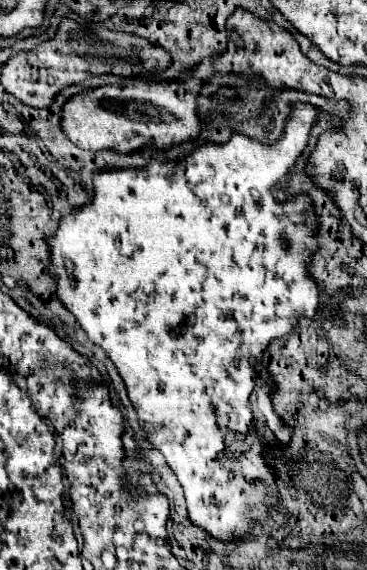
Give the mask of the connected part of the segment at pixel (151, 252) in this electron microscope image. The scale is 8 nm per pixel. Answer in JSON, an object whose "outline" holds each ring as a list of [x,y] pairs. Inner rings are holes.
{"outline":[[[292,103],[290,107],[292,107],[292,111],[288,115],[288,125],[284,127],[284,133],[278,139],[278,143],[256,143],[250,137],[234,131],[231,140],[226,144],[204,143],[204,145],[198,145],[190,155],[184,155],[184,159],[180,163],[176,163],[176,165],[180,165],[180,169],[172,169],[174,163],[170,163],[170,161],[158,161],[152,157],[148,161],[148,165],[142,169],[114,167],[114,169],[102,169],[102,171],[94,173],[92,175],[94,182],[92,201],[82,207],[76,207],[68,215],[62,215],[62,219],[58,221],[58,229],[52,235],[44,237],[46,245],[50,247],[48,271],[56,283],[56,297],[80,321],[82,329],[88,333],[88,339],[94,345],[102,347],[106,351],[106,355],[110,357],[110,361],[116,365],[116,369],[126,385],[128,397],[138,413],[138,421],[146,429],[148,441],[152,443],[152,447],[156,447],[160,453],[164,453],[168,467],[176,473],[176,477],[184,489],[190,521],[224,545],[236,543],[238,539],[244,539],[246,535],[250,535],[256,525],[264,525],[266,519],[270,517],[270,509],[266,505],[272,505],[272,501],[278,497],[276,473],[272,473],[272,465],[268,465],[266,457],[260,451],[244,451],[238,459],[232,457],[232,461],[230,461],[230,455],[234,455],[234,451],[228,447],[230,435],[234,433],[236,439],[244,443],[248,435],[262,437],[262,433],[266,433],[266,439],[276,439],[278,447],[286,447],[290,443],[292,427],[288,427],[282,421],[280,413],[274,413],[274,405],[272,405],[274,383],[272,383],[272,375],[262,367],[262,355],[272,339],[288,335],[294,327],[298,327],[300,319],[314,321],[318,307],[320,307],[320,297],[322,297],[322,287],[312,279],[312,275],[308,271],[310,259],[318,251],[318,229],[320,229],[318,217],[314,211],[314,203],[306,193],[300,193],[292,199],[286,195],[284,197],[280,195],[282,187],[286,183],[286,177],[288,177],[290,169],[296,165],[296,159],[306,149],[310,131],[316,125],[322,111],[318,107],[312,107],[306,103]],[[62,269],[64,269],[64,275],[68,277],[66,281],[62,281]]]}

